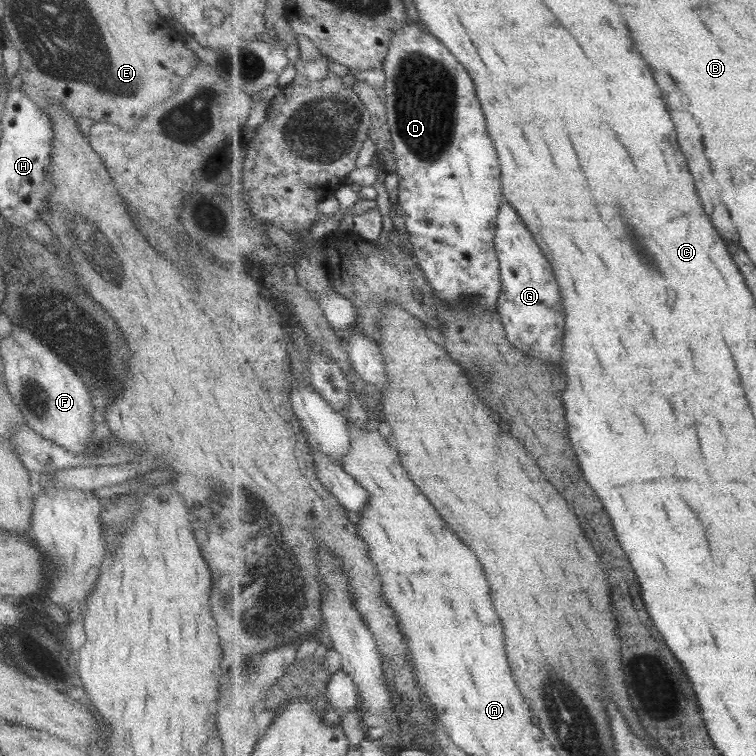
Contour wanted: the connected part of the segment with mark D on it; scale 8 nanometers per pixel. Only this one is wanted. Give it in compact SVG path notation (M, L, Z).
M407 25L397 31L384 68L385 103L399 179L398 199L414 248L413 256L422 269L423 281L429 281L435 289L436 298L453 306L457 312L471 315L487 310L498 311L497 304L502 295L502 268L496 235L505 196L499 154L489 136L487 120L475 94L475 82L447 46L416 25Z

